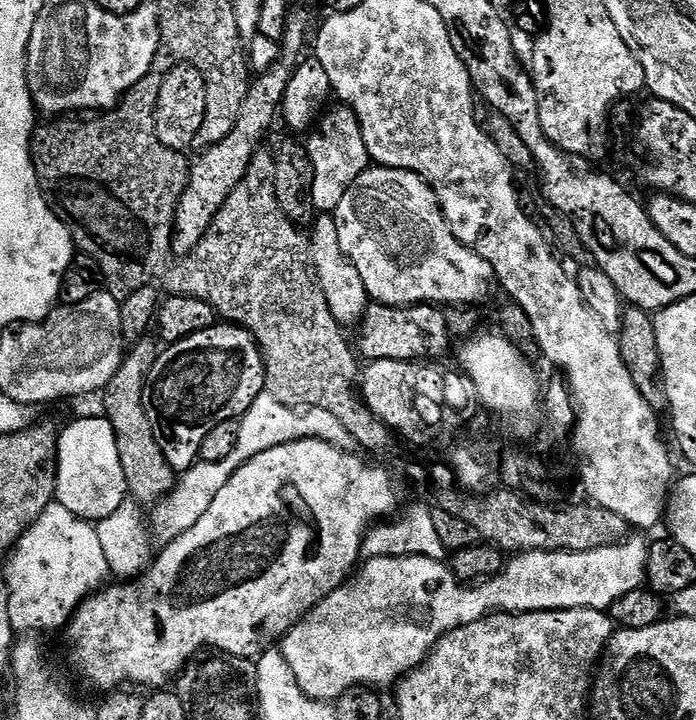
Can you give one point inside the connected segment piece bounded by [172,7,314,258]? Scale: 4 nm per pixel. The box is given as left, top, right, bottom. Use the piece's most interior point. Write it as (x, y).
(219, 171)

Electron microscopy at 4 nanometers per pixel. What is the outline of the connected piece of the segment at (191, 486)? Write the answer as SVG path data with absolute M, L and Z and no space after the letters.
M266 390L258 394L258 398L254 398L250 410L246 410L243 416L239 417L239 422L238 446L234 446L234 451L229 456L222 458L222 462L193 464L177 479L173 491L151 509L152 532L144 521L145 509L136 502L125 502L118 506L118 510L114 510L114 514L110 514L110 518L95 525L98 539L102 542L103 553L106 554L106 562L109 564L109 573L113 577L116 575L116 578L125 581L139 576L154 556L152 536L160 540L159 542L167 542L190 530L190 526L194 526L194 522L198 522L198 518L202 518L206 510L210 510L210 502L218 498L218 490L222 490L222 486L226 486L230 477L250 458L274 446L282 446L295 440L325 440L326 443L343 448L346 452L356 452L358 448L350 430L346 430L346 426L342 426L342 422L338 422L338 418L334 418L330 410L287 408Z

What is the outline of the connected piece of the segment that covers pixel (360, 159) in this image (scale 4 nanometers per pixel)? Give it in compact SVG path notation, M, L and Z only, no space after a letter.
M329 107L319 117L318 123L311 129L312 137L306 140L308 161L314 166L314 206L320 214L335 213L338 202L342 202L342 194L346 194L348 187L370 167L370 157L358 118L351 107L335 107Z

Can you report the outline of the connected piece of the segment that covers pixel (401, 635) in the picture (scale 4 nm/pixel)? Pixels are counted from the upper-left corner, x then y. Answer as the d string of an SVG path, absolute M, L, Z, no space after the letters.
M632 534L619 544L602 546L598 550L521 552L513 555L497 576L468 583L460 581L444 560L425 556L374 558L367 561L350 582L334 589L284 635L282 651L298 686L302 686L311 700L336 702L356 685L392 686L403 680L413 668L419 668L438 641L449 632L470 622L478 622L493 612L557 612L575 608L593 608L602 612L611 609L622 594L630 594L630 590L645 583L649 541L640 536L643 535Z

